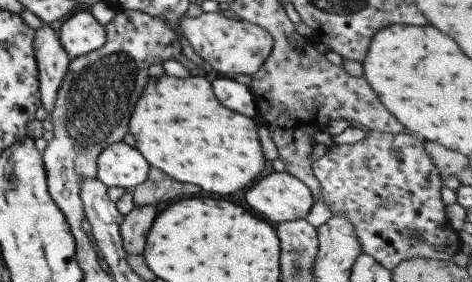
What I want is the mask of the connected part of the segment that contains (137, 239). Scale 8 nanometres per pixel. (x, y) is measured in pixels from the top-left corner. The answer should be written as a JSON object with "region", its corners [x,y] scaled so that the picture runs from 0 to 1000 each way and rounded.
{"region":[[[286,727],[263,770],[261,791],[254,794],[254,830],[269,901],[303,897],[311,826],[316,826],[328,770],[333,770],[333,741],[326,727]]]}

